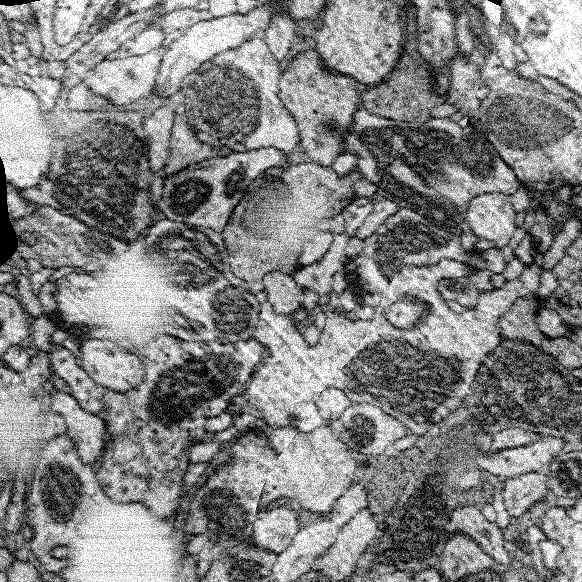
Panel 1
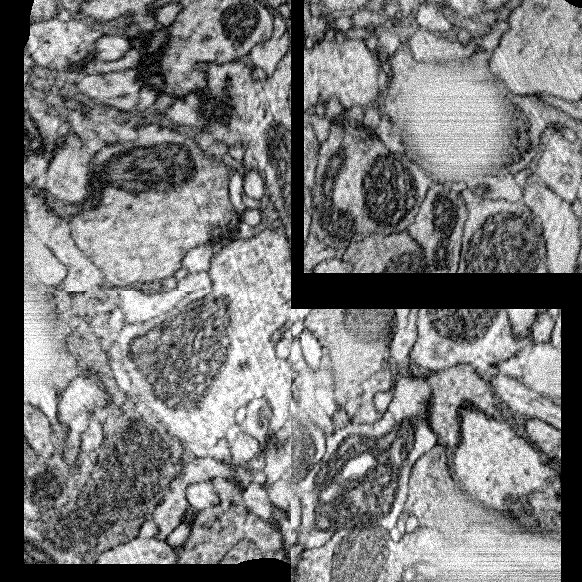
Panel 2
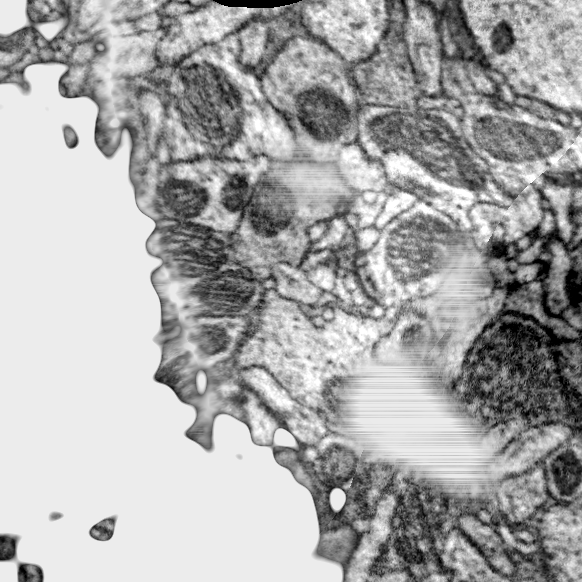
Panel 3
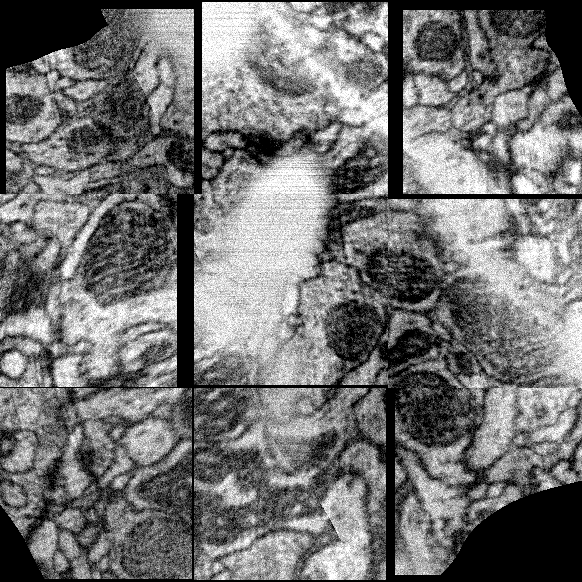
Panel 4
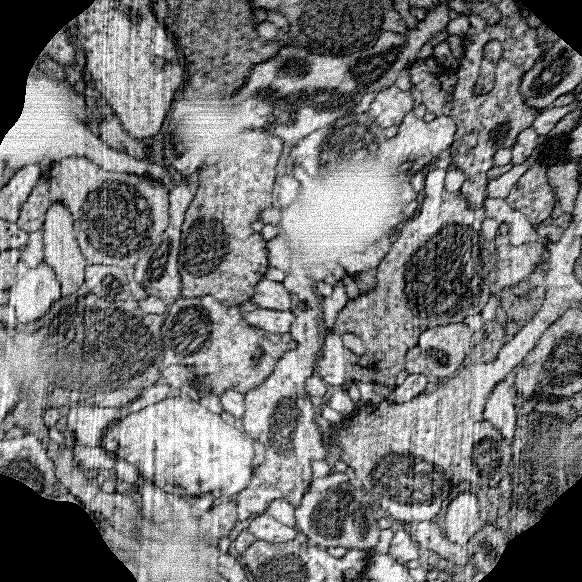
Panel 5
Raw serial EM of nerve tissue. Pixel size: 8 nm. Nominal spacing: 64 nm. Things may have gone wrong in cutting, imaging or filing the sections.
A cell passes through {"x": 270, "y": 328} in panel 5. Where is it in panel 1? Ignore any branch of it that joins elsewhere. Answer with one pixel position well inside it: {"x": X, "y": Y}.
{"x": 419, "y": 377}

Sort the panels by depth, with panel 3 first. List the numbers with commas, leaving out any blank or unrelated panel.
3, 1, 2, 4, 5

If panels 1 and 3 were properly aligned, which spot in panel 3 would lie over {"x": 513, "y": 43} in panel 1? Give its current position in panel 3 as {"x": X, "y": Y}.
{"x": 479, "y": 62}

